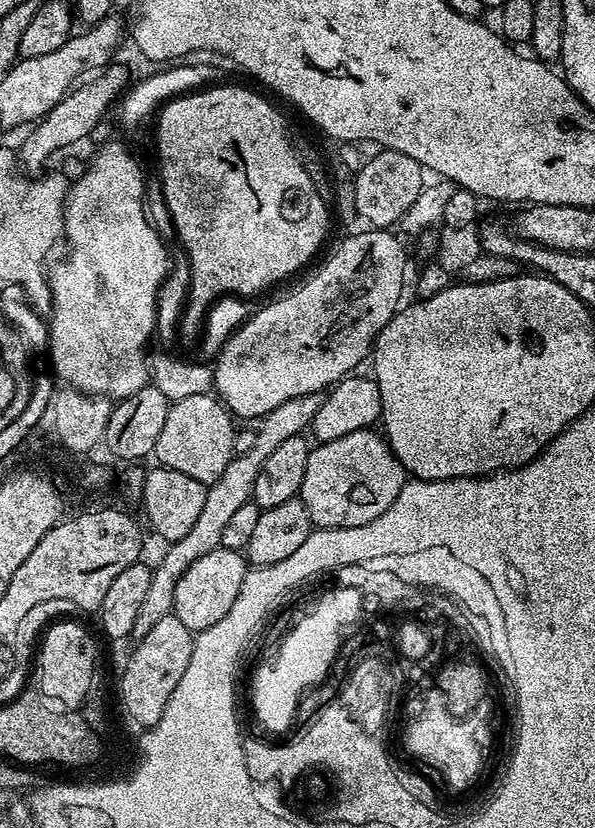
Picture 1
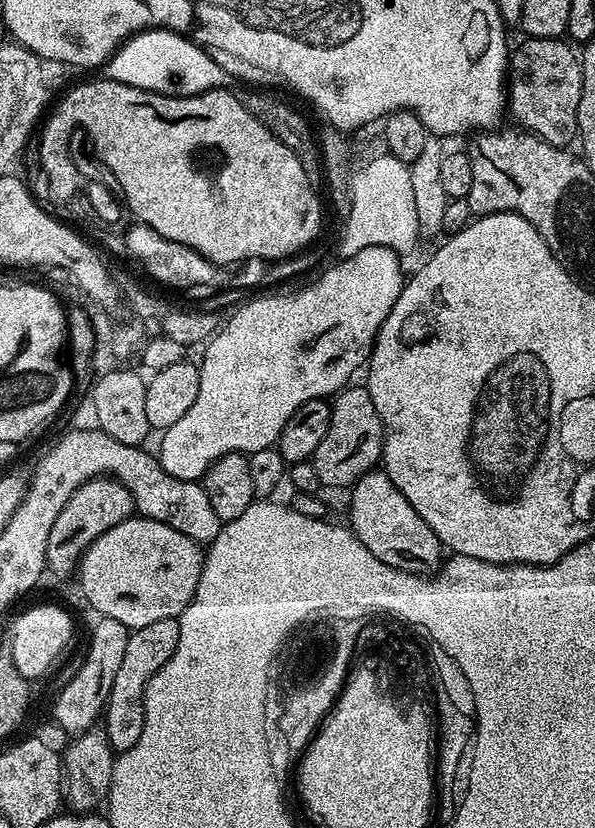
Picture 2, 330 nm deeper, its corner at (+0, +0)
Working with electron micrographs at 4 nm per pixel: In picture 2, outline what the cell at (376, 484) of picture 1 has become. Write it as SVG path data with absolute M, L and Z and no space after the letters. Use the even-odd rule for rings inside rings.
M373 470L368 472L350 489L352 501L348 504L350 531L382 562L391 568L397 568L409 576L427 577L435 573L442 563L442 545L439 538L422 522L422 514L406 502L402 490L390 482L387 472Z

